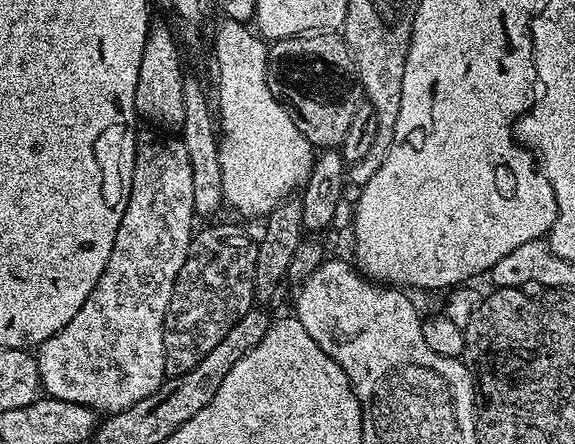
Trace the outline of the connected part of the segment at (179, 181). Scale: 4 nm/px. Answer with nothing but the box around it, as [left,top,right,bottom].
[38,131,197,414]

